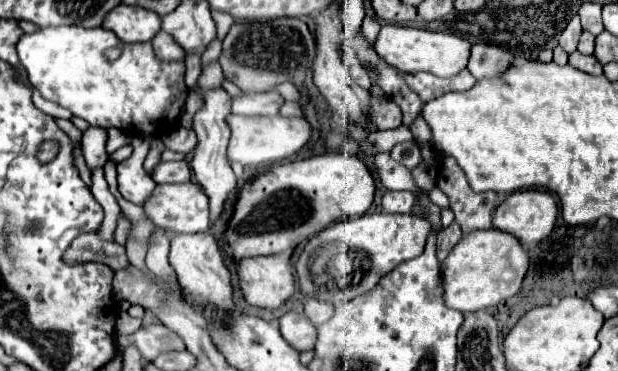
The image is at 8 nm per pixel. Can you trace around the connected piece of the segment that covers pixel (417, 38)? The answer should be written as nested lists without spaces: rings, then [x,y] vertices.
[[[383,24],[377,38],[375,38],[375,52],[391,66],[403,70],[403,72],[421,72],[427,70],[435,76],[455,76],[459,70],[467,66],[471,44],[467,40],[461,40],[455,34],[449,32],[429,32],[421,28],[409,28],[409,26],[397,26],[397,24]]]

